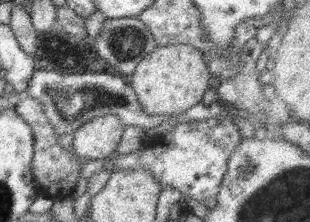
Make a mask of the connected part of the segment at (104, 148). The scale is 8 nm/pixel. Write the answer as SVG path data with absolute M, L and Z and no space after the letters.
M113 114L93 118L74 132L73 152L88 161L108 160L119 146L124 127Z

